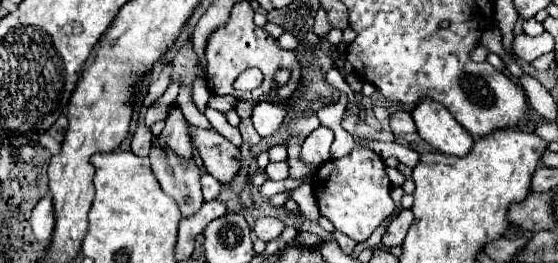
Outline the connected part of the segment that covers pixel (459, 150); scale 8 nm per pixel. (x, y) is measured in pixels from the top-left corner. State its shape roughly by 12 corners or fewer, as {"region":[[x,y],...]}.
{"region":[[422,100],[412,118],[438,152],[464,156],[474,138],[454,116]]}

